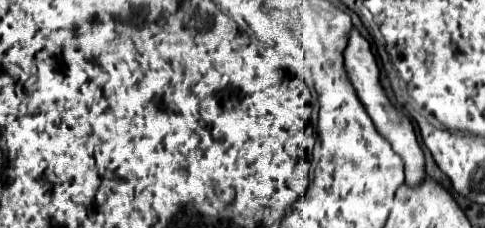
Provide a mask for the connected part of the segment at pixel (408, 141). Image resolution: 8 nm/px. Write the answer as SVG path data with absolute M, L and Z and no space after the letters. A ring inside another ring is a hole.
M356 27L350 29L348 33L348 45L344 49L344 67L346 67L346 73L348 73L348 79L352 83L352 87L356 89L358 93L358 99L362 101L362 105L366 107L370 119L374 121L376 129L380 135L384 135L392 149L402 157L404 165L406 165L406 181L408 185L418 185L422 179L424 179L424 153L416 141L416 133L414 133L414 127L410 123L410 119L406 115L402 115L402 111L398 111L386 97L382 85L380 85L380 71L378 71L378 63L376 63L376 57L374 53L370 51L370 43L358 33Z

